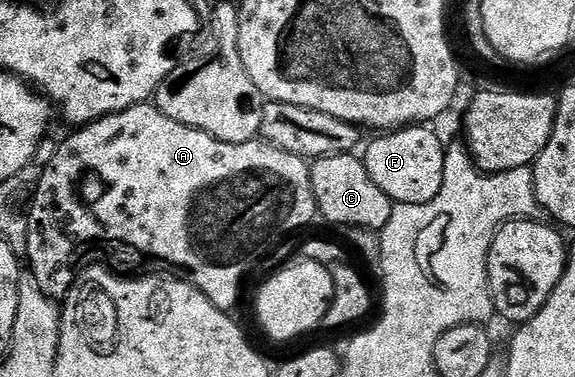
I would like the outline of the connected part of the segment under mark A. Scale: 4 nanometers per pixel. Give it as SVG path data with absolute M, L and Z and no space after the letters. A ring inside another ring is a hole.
M145 103L135 105L121 113L111 113L100 117L89 125L79 126L63 142L56 146L54 159L43 166L38 180L34 186L34 192L30 197L30 204L26 209L28 219L28 234L26 235L26 247L28 256L26 258L27 268L36 285L50 298L62 299L70 292L78 281L78 271L91 266L93 263L103 263L107 268L120 275L136 275L141 271L163 271L173 277L179 277L181 281L190 283L214 307L225 311L232 311L236 300L240 297L240 284L248 273L248 268L275 243L279 237L300 229L312 221L312 216L317 216L316 200L312 190L312 175L307 160L290 151L282 151L278 147L268 144L263 139L247 141L246 143L222 143L217 137L206 135L194 127L186 127L182 123L174 123L155 104Z

